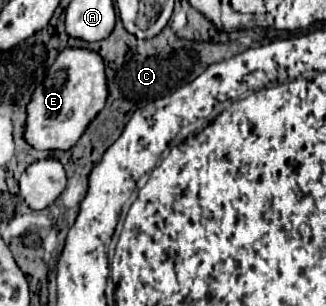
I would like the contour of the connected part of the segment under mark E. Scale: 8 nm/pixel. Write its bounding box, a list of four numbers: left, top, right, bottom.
[23,46,109,152]

